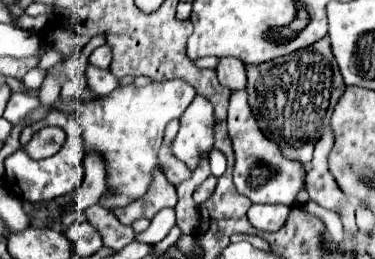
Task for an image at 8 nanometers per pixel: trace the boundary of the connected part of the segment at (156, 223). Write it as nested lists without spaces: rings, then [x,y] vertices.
[[[162,208],[160,212],[154,214],[154,218],[150,220],[150,226],[146,232],[138,234],[136,240],[138,242],[160,242],[164,236],[168,234],[168,230],[176,224],[176,216],[174,216],[174,208]]]

